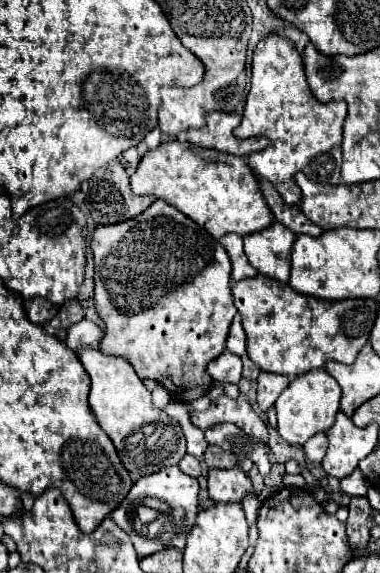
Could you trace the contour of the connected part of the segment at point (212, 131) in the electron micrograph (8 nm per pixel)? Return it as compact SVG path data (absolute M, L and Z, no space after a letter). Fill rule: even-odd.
M212 111L206 115L206 125L202 129L188 131L188 143L198 147L208 147L216 151L224 151L238 157L248 157L254 151L262 151L268 147L268 139L264 137L250 137L250 139L236 139L234 127L240 123L236 115Z

